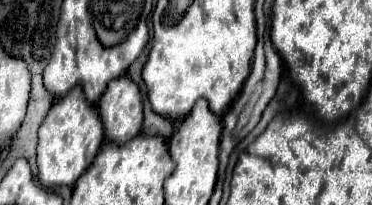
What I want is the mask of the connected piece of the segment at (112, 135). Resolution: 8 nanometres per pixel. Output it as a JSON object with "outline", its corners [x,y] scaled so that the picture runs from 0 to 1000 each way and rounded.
{"outline":[[[344,366],[296,395],[263,502],[263,551],[290,688],[333,707],[349,668],[366,668],[382,620],[382,463],[371,415]]]}

